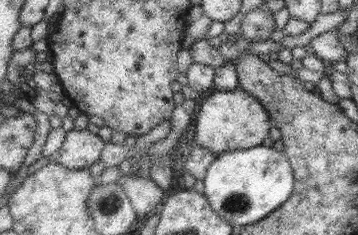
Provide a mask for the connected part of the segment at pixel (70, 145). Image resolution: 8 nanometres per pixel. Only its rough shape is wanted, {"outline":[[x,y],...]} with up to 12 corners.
{"outline":[[74,128],[55,161],[72,170],[99,162],[99,134]]}

